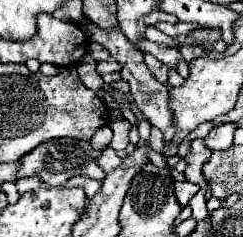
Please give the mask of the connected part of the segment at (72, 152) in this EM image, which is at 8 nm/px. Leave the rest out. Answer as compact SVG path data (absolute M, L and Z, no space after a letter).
M76 139L44 141L44 143L40 143L36 149L32 149L30 153L26 153L20 159L20 169L18 169L16 177L22 179L22 177L36 175L48 185L62 185L64 181L68 181L68 179L72 179L76 175L84 175L84 177L92 177L92 179L102 181L106 177L106 173L96 165L98 155L100 155L100 151L92 149L92 145L86 143L86 141L76 141Z

